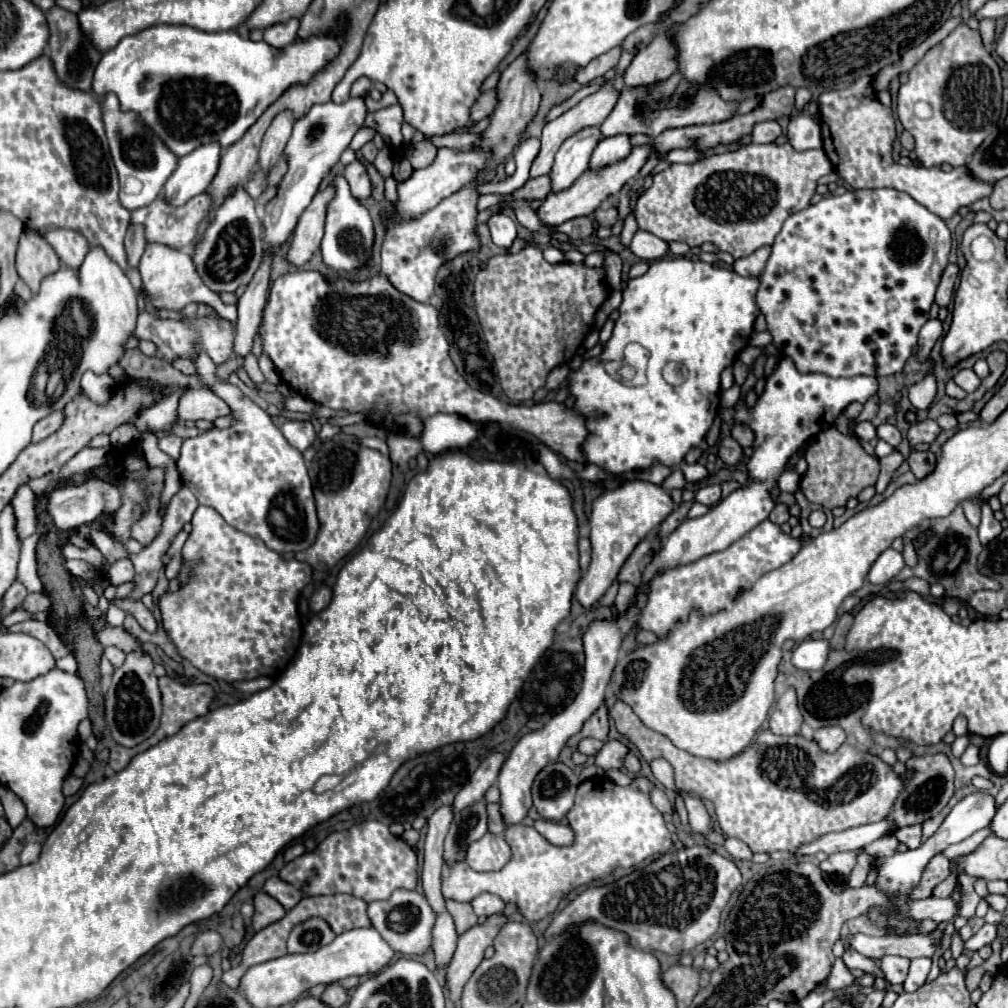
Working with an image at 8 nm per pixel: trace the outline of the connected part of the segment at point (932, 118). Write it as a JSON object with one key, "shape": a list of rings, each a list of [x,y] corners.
{"shape":[[[960,23],[942,43],[926,51],[912,67],[908,83],[898,91],[898,119],[916,141],[916,155],[924,167],[950,163],[962,167],[968,155],[998,129],[1002,113],[1000,67],[984,49],[980,33]]]}

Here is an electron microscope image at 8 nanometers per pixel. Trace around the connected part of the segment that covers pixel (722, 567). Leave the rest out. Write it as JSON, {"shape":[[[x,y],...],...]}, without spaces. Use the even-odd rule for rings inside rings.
{"shape":[[[766,519],[760,525],[756,525],[752,531],[748,531],[740,541],[730,545],[728,549],[706,555],[704,559],[698,559],[696,563],[668,569],[656,579],[652,579],[650,597],[642,611],[640,627],[654,631],[660,639],[664,639],[676,621],[688,619],[690,615],[688,609],[700,607],[700,605],[720,605],[736,591],[752,587],[752,583],[760,575],[788,563],[800,551],[800,547],[802,547],[800,539],[792,539],[790,535],[784,535],[778,525]]]}

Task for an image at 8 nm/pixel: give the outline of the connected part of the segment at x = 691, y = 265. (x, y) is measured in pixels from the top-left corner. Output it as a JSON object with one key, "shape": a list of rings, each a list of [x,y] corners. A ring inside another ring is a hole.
{"shape":[[[686,257],[656,261],[642,277],[628,281],[620,305],[620,317],[616,319],[614,333],[604,345],[602,355],[584,359],[582,365],[568,377],[568,393],[574,397],[574,411],[584,417],[588,429],[588,437],[580,447],[586,465],[598,465],[614,477],[650,469],[656,461],[666,467],[678,467],[684,461],[684,455],[704,441],[720,405],[720,375],[726,367],[734,365],[736,355],[748,345],[754,321],[760,313],[754,303],[756,289],[756,277],[740,277],[736,271]],[[632,341],[650,351],[646,369],[648,381],[640,387],[626,385],[606,371],[606,363],[624,359],[622,349]],[[670,361],[684,365],[688,371],[688,377],[678,387],[666,383],[662,377],[662,369]]]}

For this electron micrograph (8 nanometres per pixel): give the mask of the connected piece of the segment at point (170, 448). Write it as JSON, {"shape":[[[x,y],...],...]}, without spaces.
{"shape":[[[168,435],[166,439],[160,439],[158,441],[158,447],[168,453],[172,459],[178,459],[180,457],[180,447],[182,447],[182,439],[176,439],[174,435]]]}

